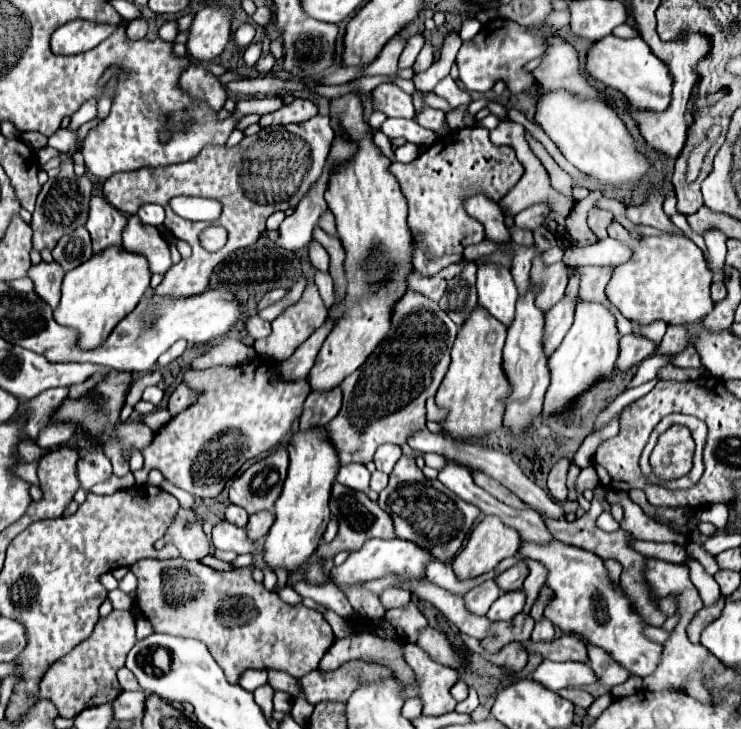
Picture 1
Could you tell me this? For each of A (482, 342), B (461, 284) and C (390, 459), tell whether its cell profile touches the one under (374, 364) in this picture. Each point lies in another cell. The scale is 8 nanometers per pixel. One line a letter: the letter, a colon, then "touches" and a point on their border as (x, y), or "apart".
A: touches (449, 362)
B: touches (447, 314)
C: touches (384, 444)

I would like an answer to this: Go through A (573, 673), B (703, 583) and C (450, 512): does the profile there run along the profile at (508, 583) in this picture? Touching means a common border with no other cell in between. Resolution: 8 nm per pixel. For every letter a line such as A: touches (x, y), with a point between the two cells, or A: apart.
A: apart
B: apart
C: apart

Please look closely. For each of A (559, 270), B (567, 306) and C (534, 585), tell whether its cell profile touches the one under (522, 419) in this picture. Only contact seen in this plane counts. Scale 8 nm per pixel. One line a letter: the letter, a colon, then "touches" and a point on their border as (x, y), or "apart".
A: touches (537, 303)
B: touches (545, 335)
C: apart

